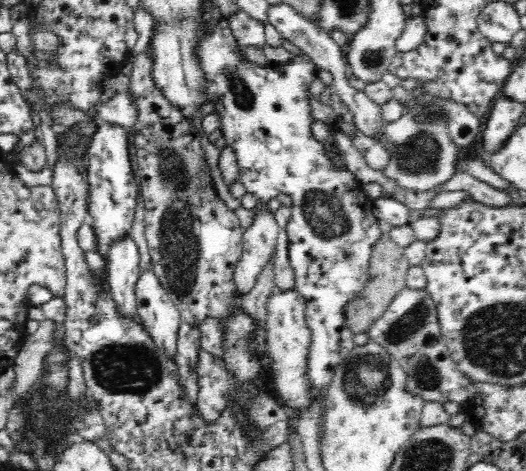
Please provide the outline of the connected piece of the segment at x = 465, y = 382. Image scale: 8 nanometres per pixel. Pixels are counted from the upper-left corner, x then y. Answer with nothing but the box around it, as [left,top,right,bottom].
[367,288,474,404]

